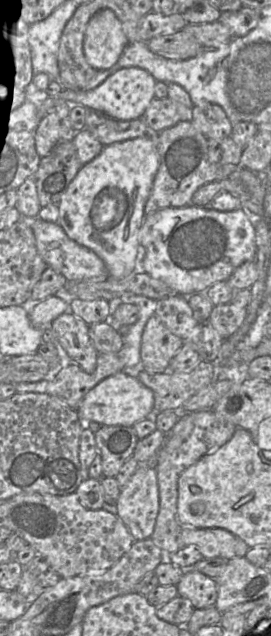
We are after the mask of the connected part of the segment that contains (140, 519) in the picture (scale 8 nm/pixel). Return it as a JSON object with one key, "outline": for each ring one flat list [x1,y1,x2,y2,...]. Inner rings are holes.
{"outline":[[140,464,115,503,116,515,135,540,150,539,159,513,158,480,153,465]]}

